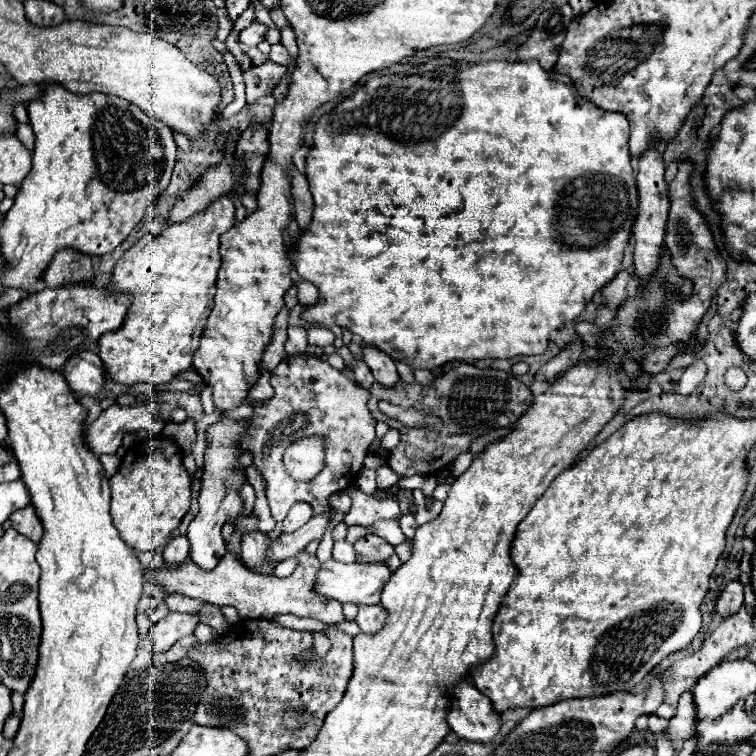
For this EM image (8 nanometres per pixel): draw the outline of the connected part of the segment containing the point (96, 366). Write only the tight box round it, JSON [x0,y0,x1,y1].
[64,352,104,396]

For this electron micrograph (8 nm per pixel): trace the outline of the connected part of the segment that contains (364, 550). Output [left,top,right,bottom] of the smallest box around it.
[354,534,394,564]

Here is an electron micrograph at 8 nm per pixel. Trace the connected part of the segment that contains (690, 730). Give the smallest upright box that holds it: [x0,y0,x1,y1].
[666,692,696,740]

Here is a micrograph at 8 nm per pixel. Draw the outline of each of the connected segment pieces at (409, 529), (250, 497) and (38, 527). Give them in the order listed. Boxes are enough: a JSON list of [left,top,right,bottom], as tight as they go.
[[400,512,416,538],[240,483,256,516],[10,504,42,544]]

